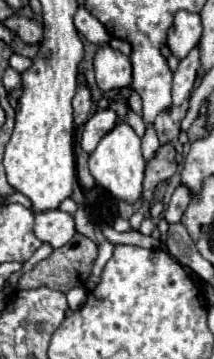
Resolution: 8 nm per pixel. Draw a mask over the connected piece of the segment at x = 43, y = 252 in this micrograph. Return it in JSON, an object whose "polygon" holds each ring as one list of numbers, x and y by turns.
{"polygon":[[44,244,44,246,40,246,36,252,34,252,34,256,24,264,24,268,22,268,22,272,26,272,26,270,30,270,34,264,38,264,40,260,44,260,44,258,48,258,50,254,54,252,54,248,50,246,50,244]]}

